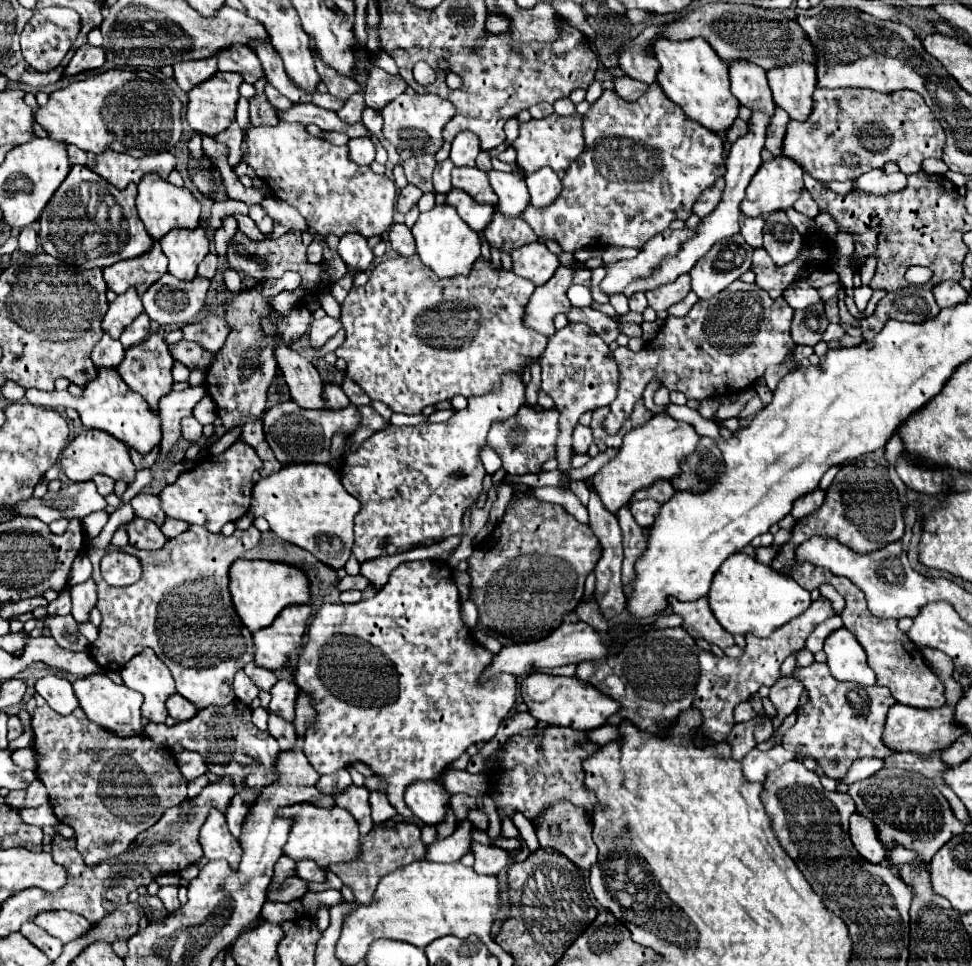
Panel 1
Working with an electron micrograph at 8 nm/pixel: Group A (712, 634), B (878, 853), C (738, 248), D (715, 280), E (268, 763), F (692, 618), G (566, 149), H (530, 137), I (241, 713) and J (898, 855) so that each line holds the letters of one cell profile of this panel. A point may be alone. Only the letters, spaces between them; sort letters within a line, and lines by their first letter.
A F
B
C D
E I
G H
J

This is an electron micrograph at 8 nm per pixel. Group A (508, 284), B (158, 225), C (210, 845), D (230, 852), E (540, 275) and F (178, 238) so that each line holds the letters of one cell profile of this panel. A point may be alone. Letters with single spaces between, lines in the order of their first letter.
A
B
C D
E
F

